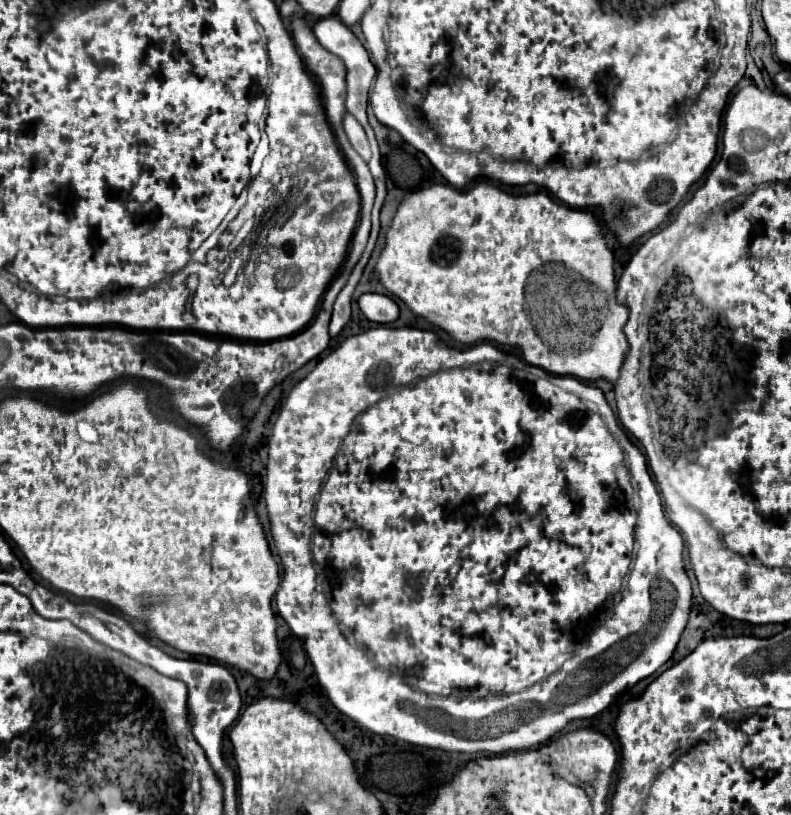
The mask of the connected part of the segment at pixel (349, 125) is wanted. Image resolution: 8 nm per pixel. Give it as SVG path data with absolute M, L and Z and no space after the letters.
M346 114L346 118L344 118L344 130L346 130L346 134L348 134L350 144L354 146L354 150L356 150L356 152L366 160L366 162L370 162L372 152L370 152L368 138L366 138L362 126L358 124L358 120L356 120L352 114Z

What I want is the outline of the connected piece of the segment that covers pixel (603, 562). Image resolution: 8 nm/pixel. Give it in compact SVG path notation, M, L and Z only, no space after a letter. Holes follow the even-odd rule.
M372 328L368 332L346 338L330 356L322 358L318 366L304 380L300 380L288 394L282 412L274 424L272 438L267 443L268 463L262 493L270 518L270 532L282 564L282 582L276 592L278 614L286 620L292 633L304 642L304 650L314 666L318 682L328 692L332 704L342 714L346 714L348 718L352 718L354 722L376 734L392 736L416 746L440 748L448 752L466 752L466 754L506 754L506 752L530 750L562 734L570 722L594 718L612 702L616 702L624 690L652 676L672 656L686 628L690 604L692 604L692 586L684 570L684 558L682 558L684 534L680 534L666 520L656 484L646 468L646 459L650 468L648 462L650 458L646 458L646 454L642 454L640 448L634 446L624 434L624 430L618 426L616 416L610 410L602 390L574 376L548 374L538 367L526 364L515 355L501 352L494 346L490 342L481 342L474 347L468 346L460 350L444 344L436 332L418 330L418 328ZM316 574L328 576L330 594L328 590L322 590L326 598L316 590ZM328 602L354 602L356 606L354 628L350 628L349 632L344 631L338 628L338 622L334 620L334 618L346 618L348 604L328 606ZM590 658L598 658L598 662L612 662L612 666L598 666L598 662L590 662Z

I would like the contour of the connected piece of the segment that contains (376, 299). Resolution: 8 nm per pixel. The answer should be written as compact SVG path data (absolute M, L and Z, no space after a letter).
M364 294L358 304L362 314L378 324L390 324L400 316L398 304L384 294Z

